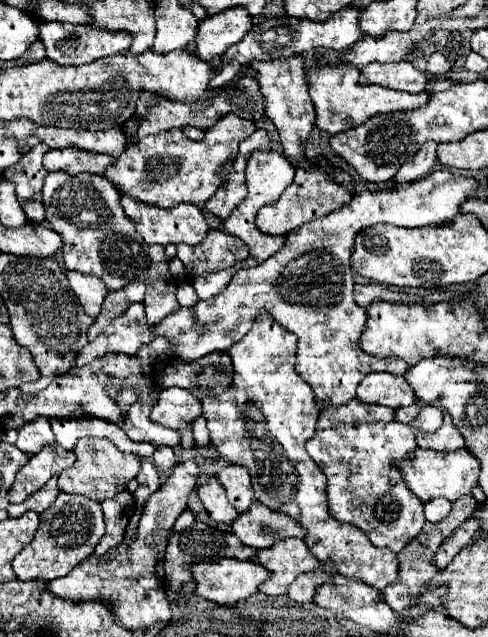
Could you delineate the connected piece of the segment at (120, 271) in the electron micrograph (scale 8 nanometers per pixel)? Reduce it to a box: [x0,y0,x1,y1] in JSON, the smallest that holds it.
[42,171,180,327]

